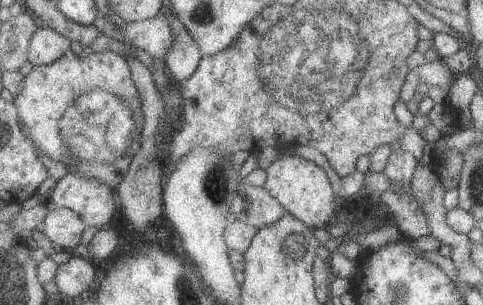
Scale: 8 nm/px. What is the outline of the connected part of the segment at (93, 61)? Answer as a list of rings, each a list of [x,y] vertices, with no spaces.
[[[70,48],[55,64],[34,67],[16,103],[29,135],[46,155],[67,164],[71,173],[100,178],[112,187],[122,185],[147,124],[139,86],[126,56],[111,50],[92,53]]]

